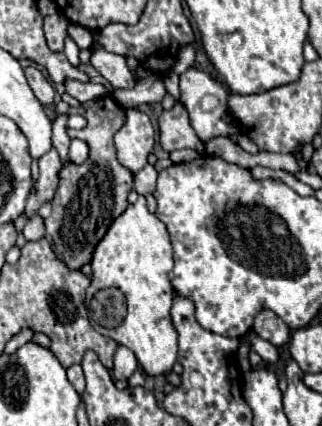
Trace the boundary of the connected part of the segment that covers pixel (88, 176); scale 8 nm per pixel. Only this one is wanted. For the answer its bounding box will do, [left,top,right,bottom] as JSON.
[44,96,132,270]

